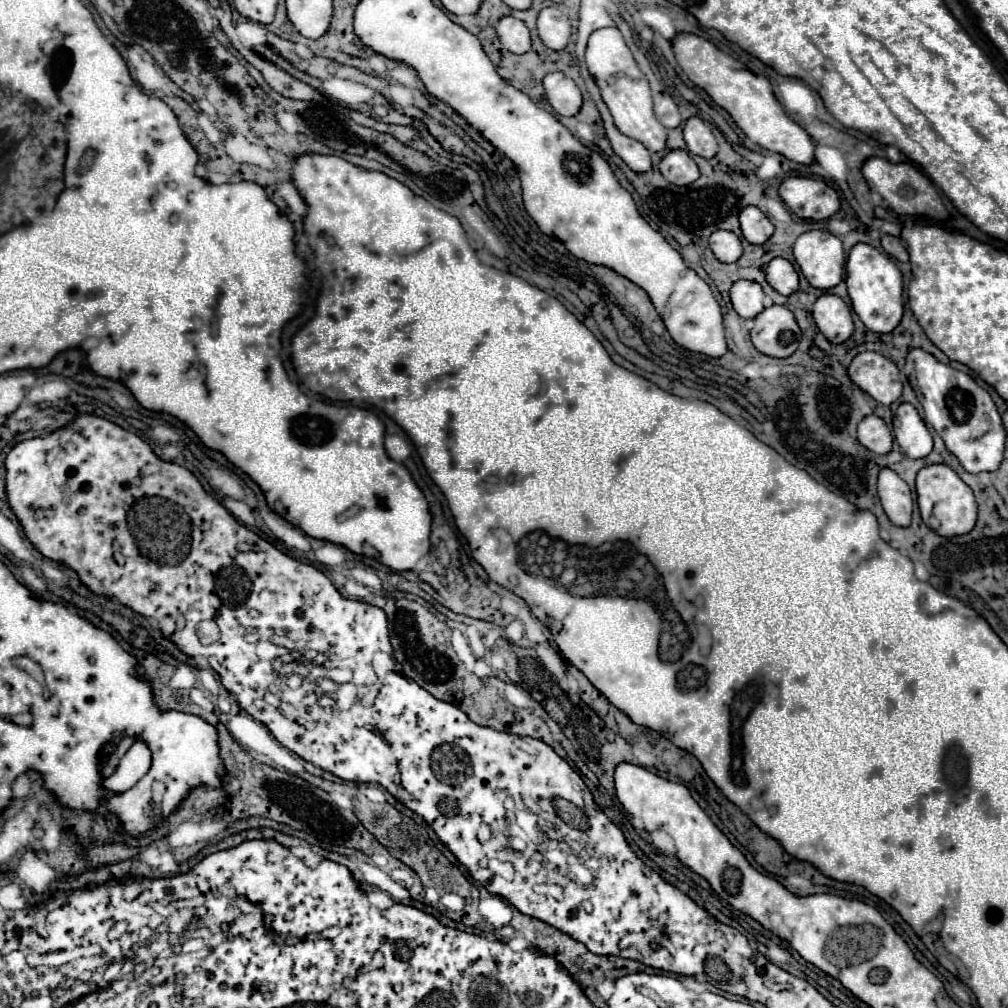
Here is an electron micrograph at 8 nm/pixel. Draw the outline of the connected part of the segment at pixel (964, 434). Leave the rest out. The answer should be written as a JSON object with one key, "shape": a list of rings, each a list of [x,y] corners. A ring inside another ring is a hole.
{"shape":[[[915,348],[907,354],[907,374],[909,366],[915,370],[915,380],[923,396],[921,406],[925,410],[925,422],[937,430],[949,452],[953,452],[961,466],[971,474],[997,470],[1003,460],[1007,432],[989,392],[983,390],[969,374],[939,362],[935,356],[921,348]]]}

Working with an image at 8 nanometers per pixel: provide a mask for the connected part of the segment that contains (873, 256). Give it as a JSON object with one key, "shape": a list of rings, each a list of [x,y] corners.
{"shape":[[[855,244],[847,258],[847,290],[853,310],[873,332],[891,332],[903,318],[903,278],[897,264],[869,244]]]}

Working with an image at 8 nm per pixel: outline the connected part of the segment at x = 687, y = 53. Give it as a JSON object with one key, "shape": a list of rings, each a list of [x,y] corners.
{"shape":[[[679,32],[671,40],[671,46],[673,46],[673,54],[677,58],[677,64],[687,74],[687,78],[695,86],[703,88],[717,106],[725,108],[749,140],[753,140],[755,144],[759,144],[771,152],[779,152],[793,162],[799,162],[799,164],[813,162],[815,146],[813,146],[809,134],[795,120],[791,120],[785,114],[783,106],[779,104],[779,100],[773,94],[771,82],[765,76],[755,76],[739,60],[731,58],[729,54],[721,52],[715,44],[711,44],[709,40],[695,36],[695,34]]]}

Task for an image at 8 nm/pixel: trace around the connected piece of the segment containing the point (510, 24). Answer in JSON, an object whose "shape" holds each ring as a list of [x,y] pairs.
{"shape":[[[513,16],[501,18],[501,22],[497,24],[497,36],[501,44],[513,54],[525,54],[531,48],[529,28]]]}

